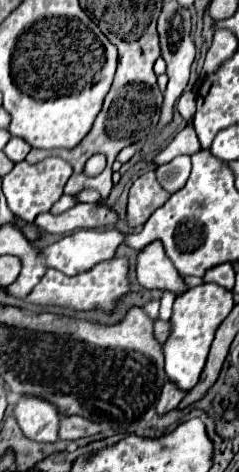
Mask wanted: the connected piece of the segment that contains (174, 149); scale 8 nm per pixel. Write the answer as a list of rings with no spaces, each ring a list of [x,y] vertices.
[[[187,125],[181,133],[177,133],[177,137],[171,141],[171,145],[165,147],[165,149],[153,159],[153,163],[161,165],[161,163],[167,163],[167,161],[171,161],[173,157],[177,157],[177,155],[181,155],[181,153],[193,155],[193,153],[197,153],[197,151],[201,151],[199,137],[197,137],[195,129],[193,129],[191,125]]]

